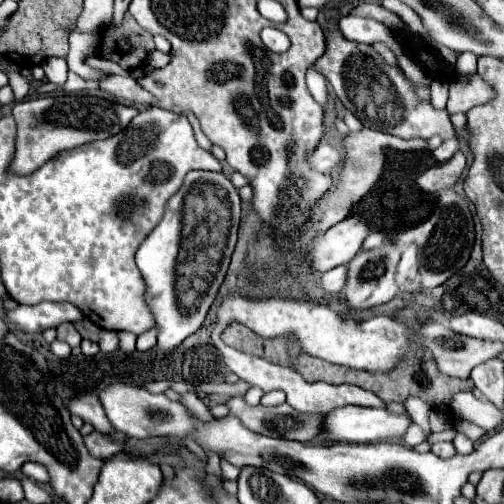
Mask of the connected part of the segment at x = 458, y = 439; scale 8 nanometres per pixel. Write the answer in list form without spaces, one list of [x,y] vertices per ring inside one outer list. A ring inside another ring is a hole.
[[[456,433],[456,437],[454,437],[452,443],[454,443],[454,447],[456,447],[458,453],[470,453],[474,449],[474,443],[464,433]]]

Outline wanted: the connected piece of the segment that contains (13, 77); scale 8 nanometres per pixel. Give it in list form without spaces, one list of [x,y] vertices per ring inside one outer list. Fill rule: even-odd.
[[[10,73],[8,77],[10,77],[10,87],[14,89],[16,101],[22,101],[28,95],[28,91],[30,91],[30,81],[26,77],[18,75],[18,73]]]

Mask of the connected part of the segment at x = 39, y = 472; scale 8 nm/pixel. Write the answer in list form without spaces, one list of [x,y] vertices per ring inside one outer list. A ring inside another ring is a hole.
[[[24,463],[22,469],[20,469],[20,473],[22,473],[26,479],[30,479],[30,481],[34,481],[34,483],[38,483],[38,485],[48,483],[48,471],[46,471],[42,465]]]

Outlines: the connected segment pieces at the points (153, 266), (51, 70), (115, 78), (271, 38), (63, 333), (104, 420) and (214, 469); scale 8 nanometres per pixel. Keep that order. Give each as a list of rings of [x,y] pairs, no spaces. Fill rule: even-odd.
[[[190,171],[184,179],[184,185],[176,195],[172,195],[164,207],[164,217],[144,239],[136,253],[136,265],[146,281],[146,299],[154,313],[156,325],[160,327],[158,347],[170,351],[180,345],[186,337],[196,333],[224,281],[224,275],[230,265],[230,255],[236,245],[236,233],[240,223],[240,197],[236,187],[224,173],[214,171]]]
[[[48,57],[42,63],[42,67],[46,71],[48,81],[52,81],[52,83],[64,83],[66,81],[68,67],[66,67],[66,59],[64,57]]]
[[[112,75],[110,79],[102,81],[100,87],[104,91],[110,91],[112,97],[124,105],[136,105],[136,107],[144,107],[144,105],[154,105],[156,99],[152,93],[148,93],[146,89],[142,89],[138,85],[136,79],[132,79],[130,75]]]
[[[264,29],[260,37],[264,45],[272,51],[286,51],[290,47],[290,39],[284,33],[280,33],[278,29]]]
[[[60,323],[58,325],[58,339],[66,341],[70,347],[78,347],[82,337],[78,333],[78,329],[74,327],[74,323]]]
[[[78,395],[78,397],[72,397],[68,399],[68,409],[72,415],[78,415],[82,417],[86,423],[92,423],[96,431],[102,431],[102,433],[110,433],[112,431],[112,425],[104,413],[104,407],[100,405],[100,399],[98,395]]]
[[[210,453],[208,455],[207,467],[205,469],[206,474],[216,475],[217,477],[222,477],[220,457],[216,453]]]

